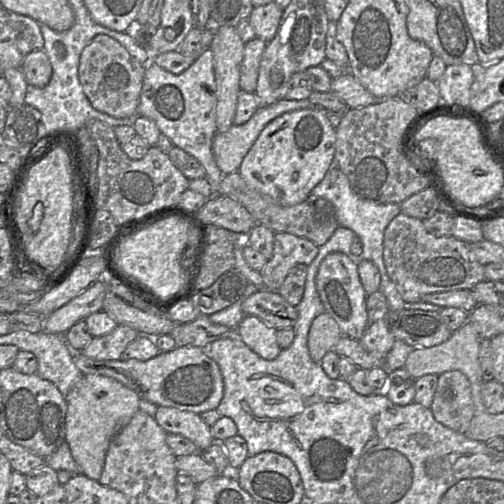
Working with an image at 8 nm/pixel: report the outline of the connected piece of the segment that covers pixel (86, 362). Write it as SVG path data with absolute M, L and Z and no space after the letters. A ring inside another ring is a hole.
M176 346L168 352L160 352L146 361L95 360L71 347L76 367L82 374L112 377L134 390L140 398L157 406L173 407L196 414L214 410L223 397L223 378L217 363L206 350L196 346Z

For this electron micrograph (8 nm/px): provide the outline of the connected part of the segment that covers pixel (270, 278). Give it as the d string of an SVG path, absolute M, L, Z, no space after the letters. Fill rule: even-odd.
M276 232L272 257L260 271L264 288L278 291L289 270L298 264L308 266L316 257L318 250L319 247L307 238Z

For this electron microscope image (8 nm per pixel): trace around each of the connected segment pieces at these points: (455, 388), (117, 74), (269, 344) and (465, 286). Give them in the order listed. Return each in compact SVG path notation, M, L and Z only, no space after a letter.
M457 370L440 374L430 410L438 422L464 434L474 414L468 378Z
M99 34L84 47L79 60L78 76L93 108L115 118L135 117L146 67L114 38Z
M245 315L236 328L236 335L261 358L273 360L282 350L277 342L277 331L260 318Z
M398 214L386 227L383 240L383 261L386 271L404 302L420 302L426 294L453 290L471 290L485 280L484 266L479 263L469 244L454 236L437 237L428 232L423 220Z

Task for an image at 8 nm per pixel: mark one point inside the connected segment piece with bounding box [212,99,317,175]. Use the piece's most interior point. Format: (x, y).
(230, 147)

